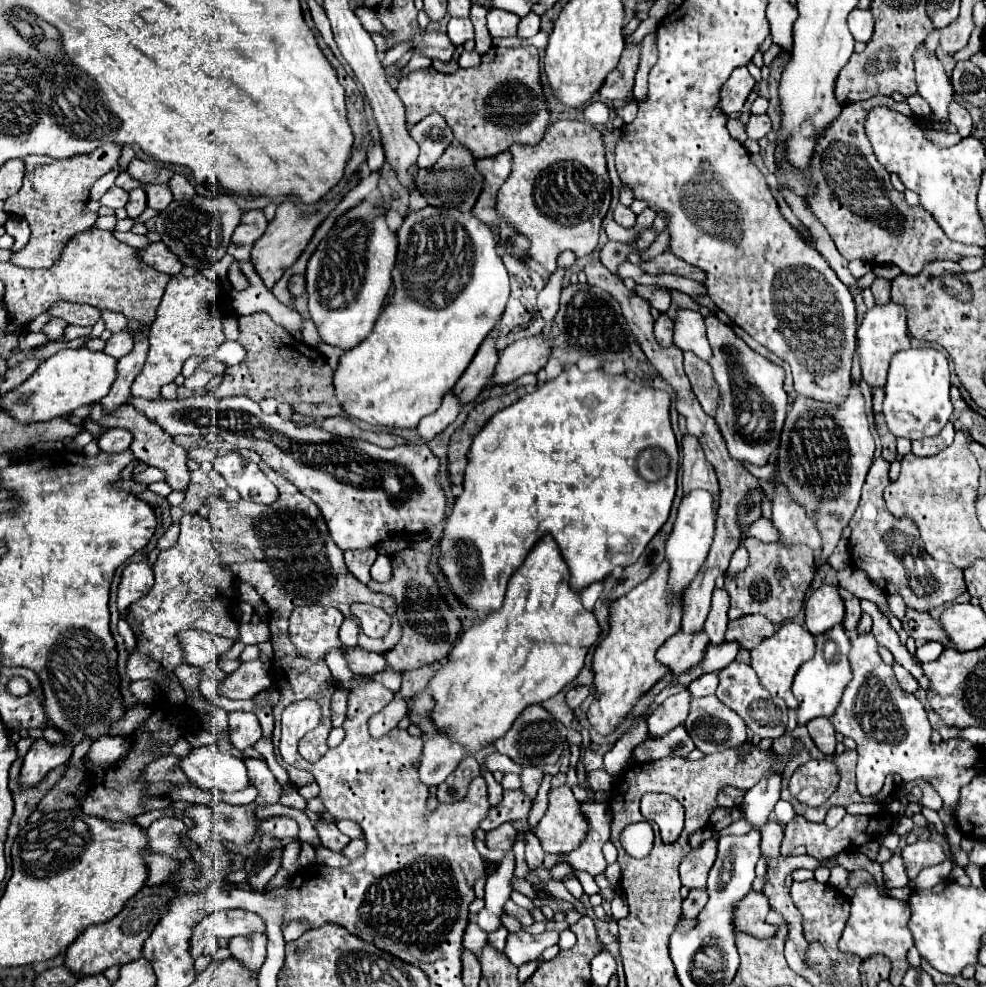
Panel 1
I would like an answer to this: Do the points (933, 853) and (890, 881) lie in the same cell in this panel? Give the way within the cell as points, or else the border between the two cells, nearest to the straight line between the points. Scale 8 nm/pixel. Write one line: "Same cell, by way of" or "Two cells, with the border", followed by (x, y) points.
Two cells, with the border (899, 851), (902, 861), (905, 865), (907, 876), (909, 877), (910, 881)

